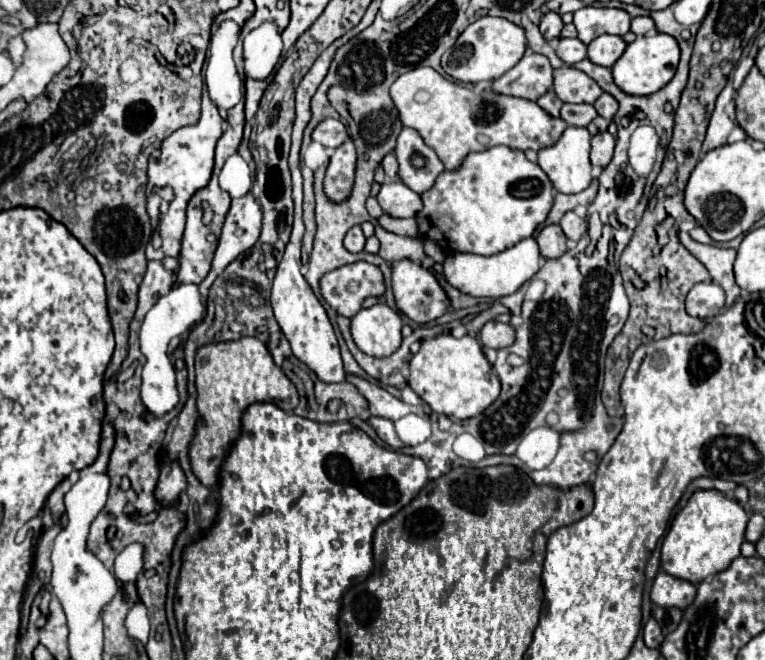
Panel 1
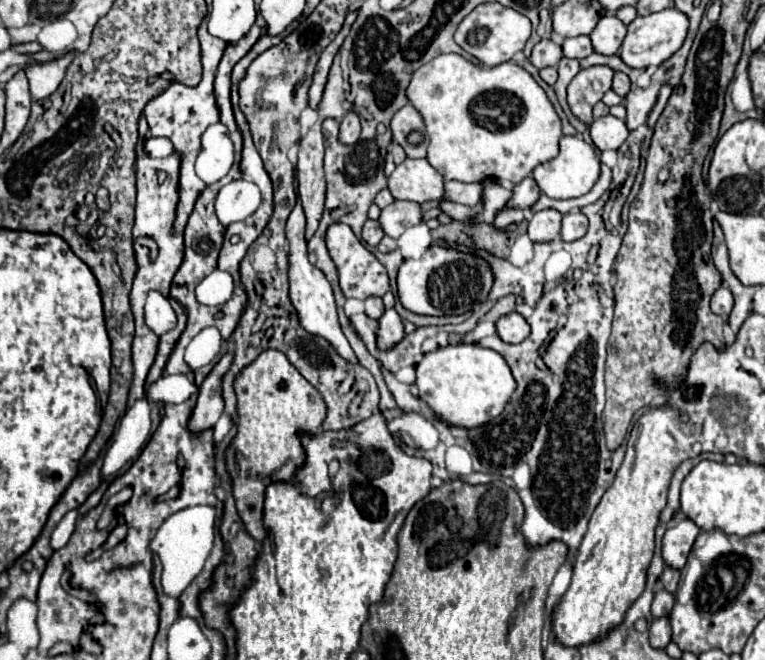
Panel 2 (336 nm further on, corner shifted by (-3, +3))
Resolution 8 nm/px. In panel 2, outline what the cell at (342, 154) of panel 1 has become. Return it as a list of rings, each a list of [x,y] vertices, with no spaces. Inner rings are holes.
[[[346,113],[346,117],[340,123],[340,143],[344,145],[354,145],[360,137],[360,119],[356,113]]]

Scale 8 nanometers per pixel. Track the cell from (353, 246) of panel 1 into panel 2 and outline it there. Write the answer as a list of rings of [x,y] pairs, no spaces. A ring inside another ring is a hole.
[[[368,219],[368,221],[364,223],[364,229],[362,229],[362,239],[364,239],[370,247],[376,247],[382,237],[384,237],[384,231],[382,231],[380,223]]]

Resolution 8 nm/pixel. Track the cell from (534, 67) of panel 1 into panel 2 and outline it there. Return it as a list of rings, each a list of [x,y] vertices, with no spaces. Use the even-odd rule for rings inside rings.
[[[542,39],[532,49],[532,55],[530,55],[530,63],[536,69],[544,69],[544,67],[550,67],[550,65],[558,65],[560,59],[562,59],[560,45],[556,45],[554,41],[548,41],[548,39]]]

